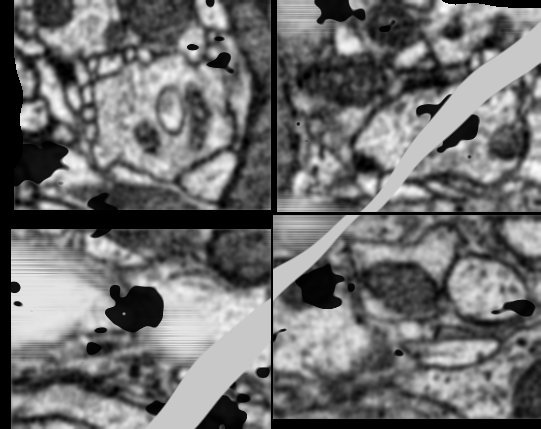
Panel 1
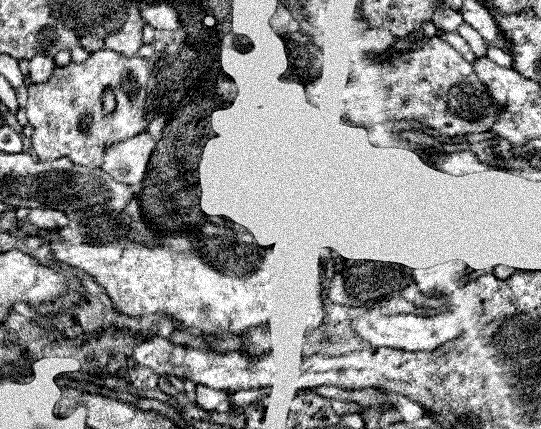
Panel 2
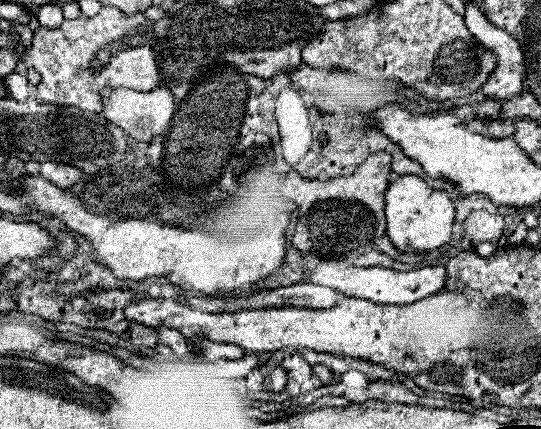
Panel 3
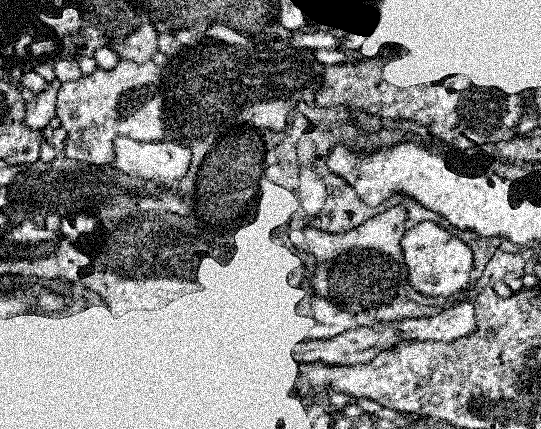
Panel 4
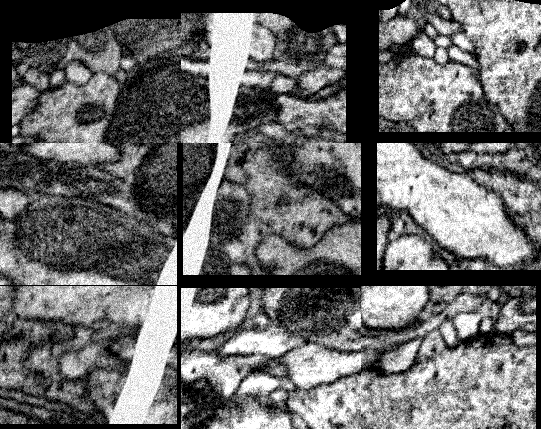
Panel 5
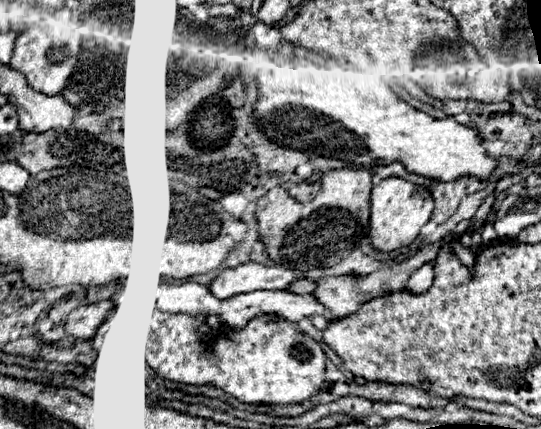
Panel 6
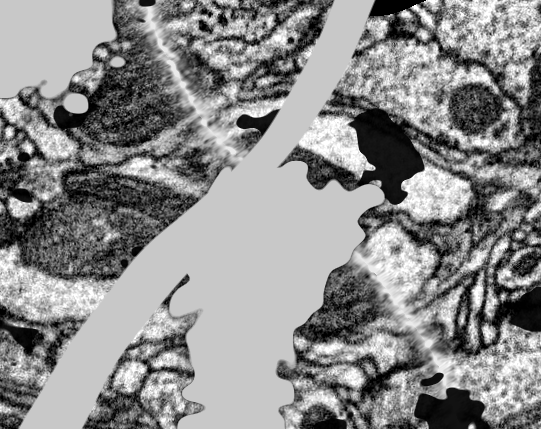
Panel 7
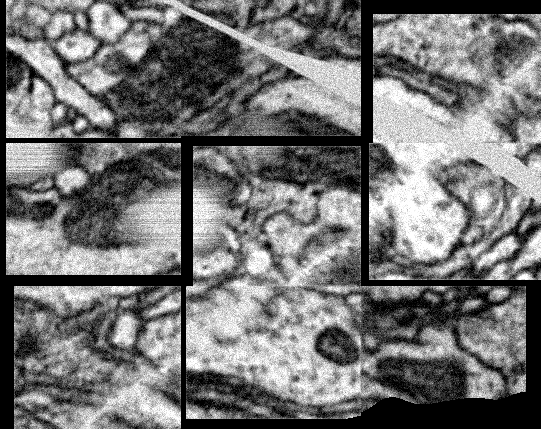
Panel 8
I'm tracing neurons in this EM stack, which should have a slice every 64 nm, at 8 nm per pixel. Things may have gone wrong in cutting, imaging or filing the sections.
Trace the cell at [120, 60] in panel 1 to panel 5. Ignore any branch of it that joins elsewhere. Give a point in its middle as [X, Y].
[36, 78]

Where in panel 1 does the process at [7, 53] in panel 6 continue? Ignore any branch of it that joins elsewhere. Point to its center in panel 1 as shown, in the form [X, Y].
[33, 116]

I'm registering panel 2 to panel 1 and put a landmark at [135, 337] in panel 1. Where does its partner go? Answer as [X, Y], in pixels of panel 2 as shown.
[85, 312]

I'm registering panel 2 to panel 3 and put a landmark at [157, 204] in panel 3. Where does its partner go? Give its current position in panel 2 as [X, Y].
[145, 237]

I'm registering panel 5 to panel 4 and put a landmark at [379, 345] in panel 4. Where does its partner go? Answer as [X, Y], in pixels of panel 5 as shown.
[318, 370]

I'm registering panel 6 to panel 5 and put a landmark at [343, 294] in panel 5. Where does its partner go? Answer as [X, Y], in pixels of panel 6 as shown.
[352, 222]

